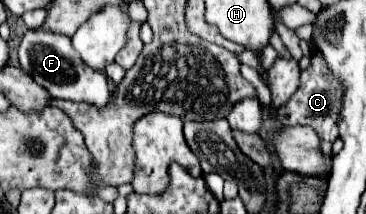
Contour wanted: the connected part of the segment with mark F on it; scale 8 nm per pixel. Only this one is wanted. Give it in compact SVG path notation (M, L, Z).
M42 27L30 29L18 47L18 57L22 71L28 71L28 75L32 75L32 79L36 79L36 83L40 83L50 93L50 97L68 99L74 103L92 103L94 107L106 107L110 99L106 75L84 65L80 55L72 49L70 37L44 31Z

